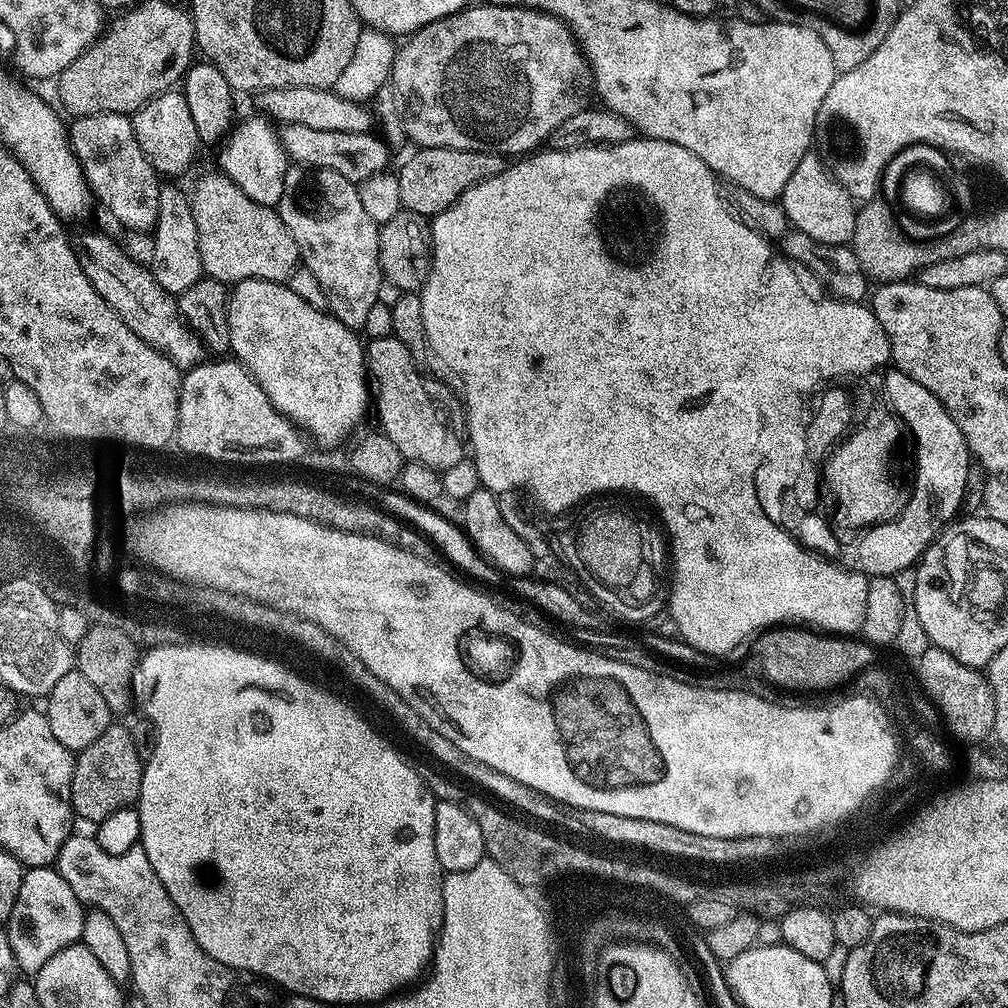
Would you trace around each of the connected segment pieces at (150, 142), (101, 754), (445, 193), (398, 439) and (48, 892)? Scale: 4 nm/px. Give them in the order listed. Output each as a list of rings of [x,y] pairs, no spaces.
[[[169,90],[158,94],[150,102],[143,104],[137,112],[131,113],[130,119],[134,138],[138,138],[142,154],[146,154],[150,166],[154,166],[157,174],[164,178],[180,176],[191,166],[192,159],[196,156],[196,148],[199,149],[201,143],[183,91]]]
[[[120,722],[112,723],[76,756],[72,779],[73,813],[84,820],[99,822],[110,818],[114,810],[133,807],[139,801],[143,777],[144,764],[134,750],[129,729],[124,724],[120,725]]]
[[[420,148],[398,169],[398,191],[407,211],[431,218],[458,202],[466,190],[502,174],[505,167],[505,157],[499,152]]]
[[[391,335],[386,338],[367,341],[366,372],[371,379],[372,376],[376,379],[376,388],[374,384],[374,412],[376,408],[376,416],[380,419],[381,424],[379,427],[384,435],[390,438],[390,442],[394,442],[394,446],[398,446],[398,450],[404,456],[405,461],[413,464],[425,464],[443,474],[450,466],[458,466],[458,462],[465,459],[466,454],[459,448],[457,440],[442,426],[442,422],[434,414],[434,410],[428,408],[428,398],[426,398],[426,390],[424,389],[426,380],[425,377],[420,377],[416,364],[418,364],[417,357],[412,356],[410,350],[406,350],[406,346],[402,342],[398,342],[396,336]]]
[[[55,867],[28,868],[18,889],[18,899],[14,902],[14,911],[6,925],[10,950],[16,959],[16,967],[21,973],[34,974],[66,946],[81,943],[80,935],[86,915],[85,905],[70,890],[66,878]]]

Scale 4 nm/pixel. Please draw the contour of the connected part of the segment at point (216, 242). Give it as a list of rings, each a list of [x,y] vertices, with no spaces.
[[[215,174],[216,176],[204,177],[196,186],[196,193],[191,193],[192,213],[194,214],[194,226],[198,226],[198,250],[202,254],[202,266],[204,267],[204,276],[213,280],[221,280],[226,286],[235,286],[241,280],[269,280],[270,282],[285,283],[288,278],[295,272],[301,263],[300,251],[298,250],[298,242],[294,242],[294,234],[290,234],[290,230],[286,230],[286,226],[282,222],[279,211],[275,207],[267,204],[259,204],[254,202],[254,198],[250,198],[240,189],[234,181],[223,174]]]

